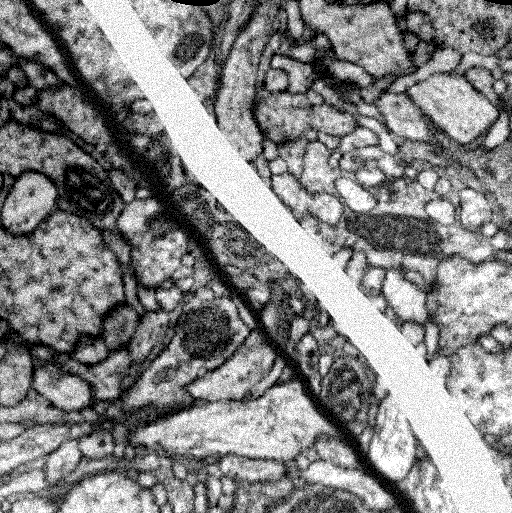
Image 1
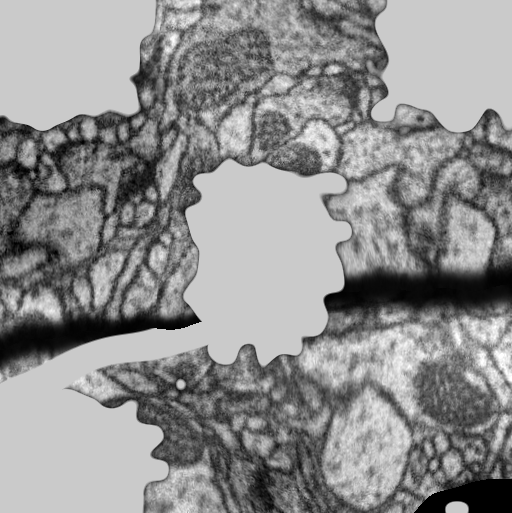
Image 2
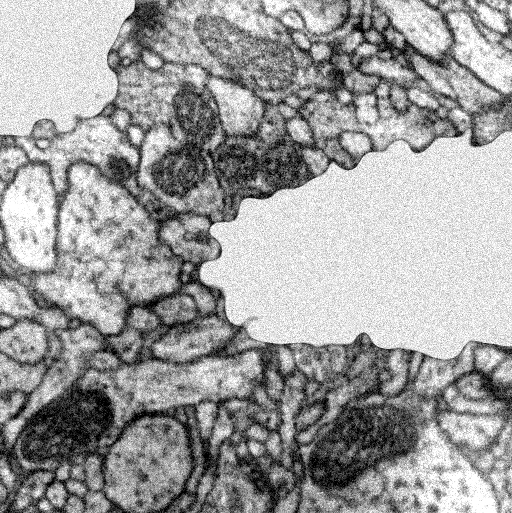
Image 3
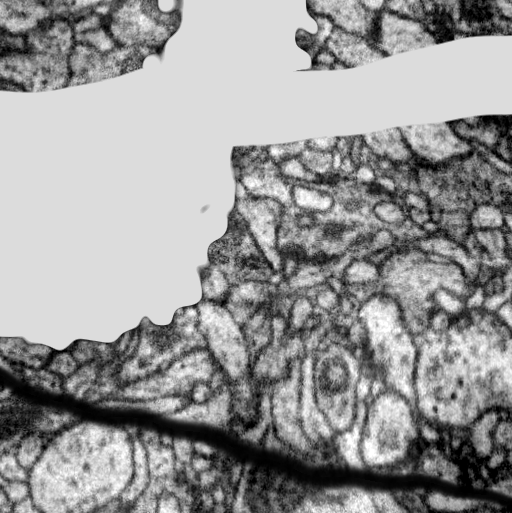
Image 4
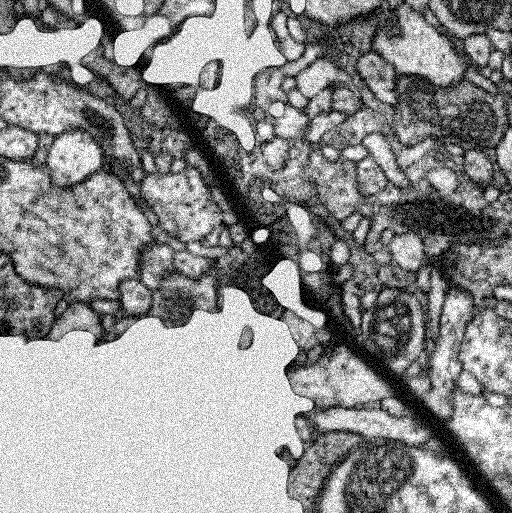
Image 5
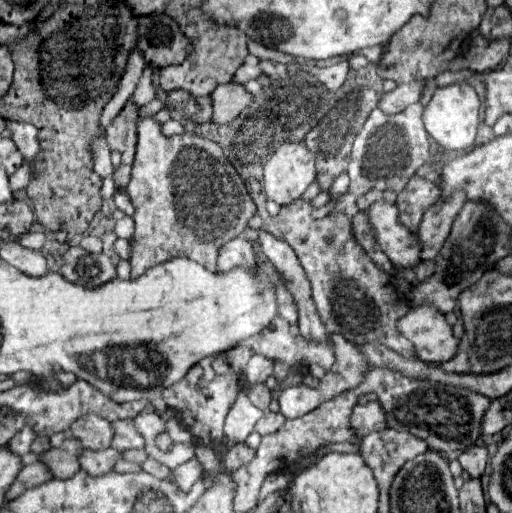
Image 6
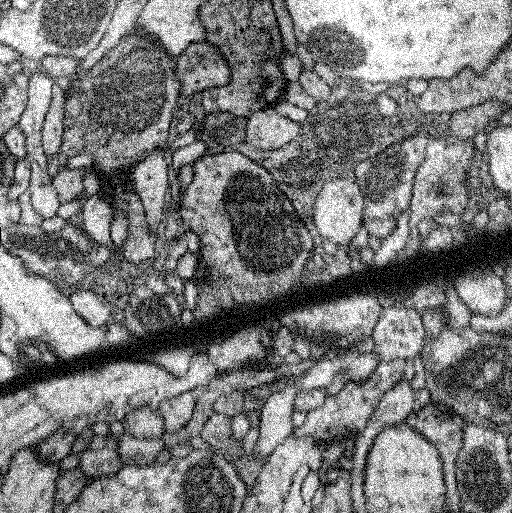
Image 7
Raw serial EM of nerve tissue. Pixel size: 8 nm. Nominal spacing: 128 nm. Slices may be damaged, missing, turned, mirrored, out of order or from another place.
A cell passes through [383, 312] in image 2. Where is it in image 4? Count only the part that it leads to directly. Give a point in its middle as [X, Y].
[76, 387]

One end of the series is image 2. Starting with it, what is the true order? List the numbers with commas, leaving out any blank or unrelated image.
2, 3, 4, 1, 5, 7, 6

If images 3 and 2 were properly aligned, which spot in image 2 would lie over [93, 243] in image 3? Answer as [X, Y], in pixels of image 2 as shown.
[399, 265]

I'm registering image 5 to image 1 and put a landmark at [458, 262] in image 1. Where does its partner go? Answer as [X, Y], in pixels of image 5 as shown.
[460, 229]

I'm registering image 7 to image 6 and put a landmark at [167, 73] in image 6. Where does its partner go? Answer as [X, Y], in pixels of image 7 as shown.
[217, 90]

